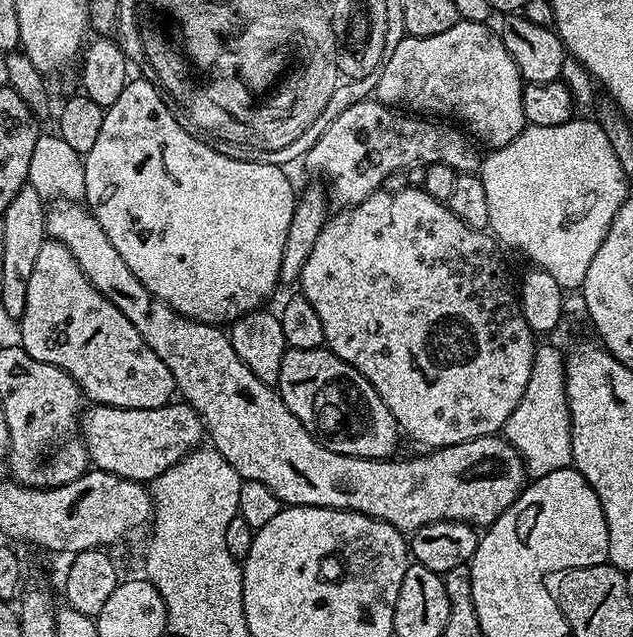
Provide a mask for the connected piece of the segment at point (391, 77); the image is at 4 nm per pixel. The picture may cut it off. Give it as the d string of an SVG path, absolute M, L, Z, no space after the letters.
M461 20L445 32L437 32L437 36L404 37L394 49L393 56L389 57L389 62L385 64L376 84L374 97L384 106L403 107L411 112L426 112L431 116L454 120L460 127L465 128L468 135L474 136L480 143L483 141L487 148L509 144L509 140L516 138L525 125L521 108L525 83L519 75L517 64L513 64L513 56L509 56L503 39L489 27L490 25L481 22Z

